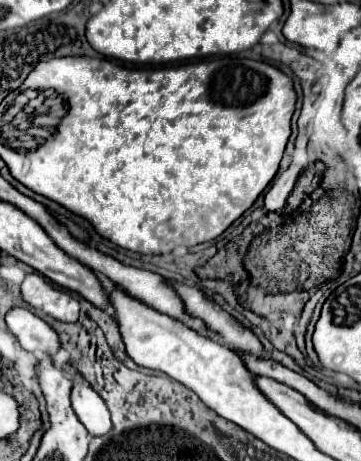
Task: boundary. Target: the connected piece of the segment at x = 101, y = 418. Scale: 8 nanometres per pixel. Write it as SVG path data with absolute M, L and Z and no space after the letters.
M87 382L73 386L71 402L73 402L73 410L79 422L87 428L91 436L103 436L111 430L109 410Z

